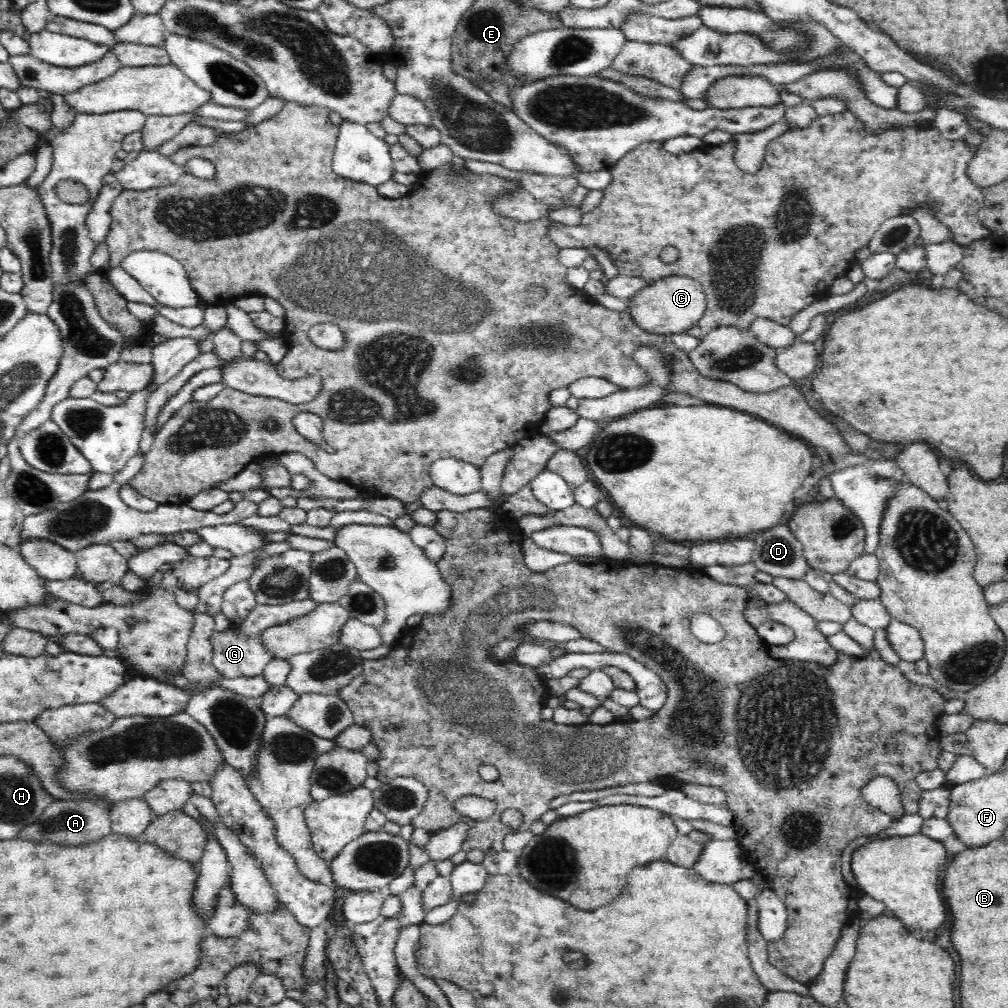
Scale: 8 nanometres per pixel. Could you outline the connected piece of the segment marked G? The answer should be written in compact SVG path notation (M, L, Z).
M240 625L226 630L212 630L210 643L213 648L213 665L224 679L240 675L258 676L274 658L262 642L261 632L247 636Z

